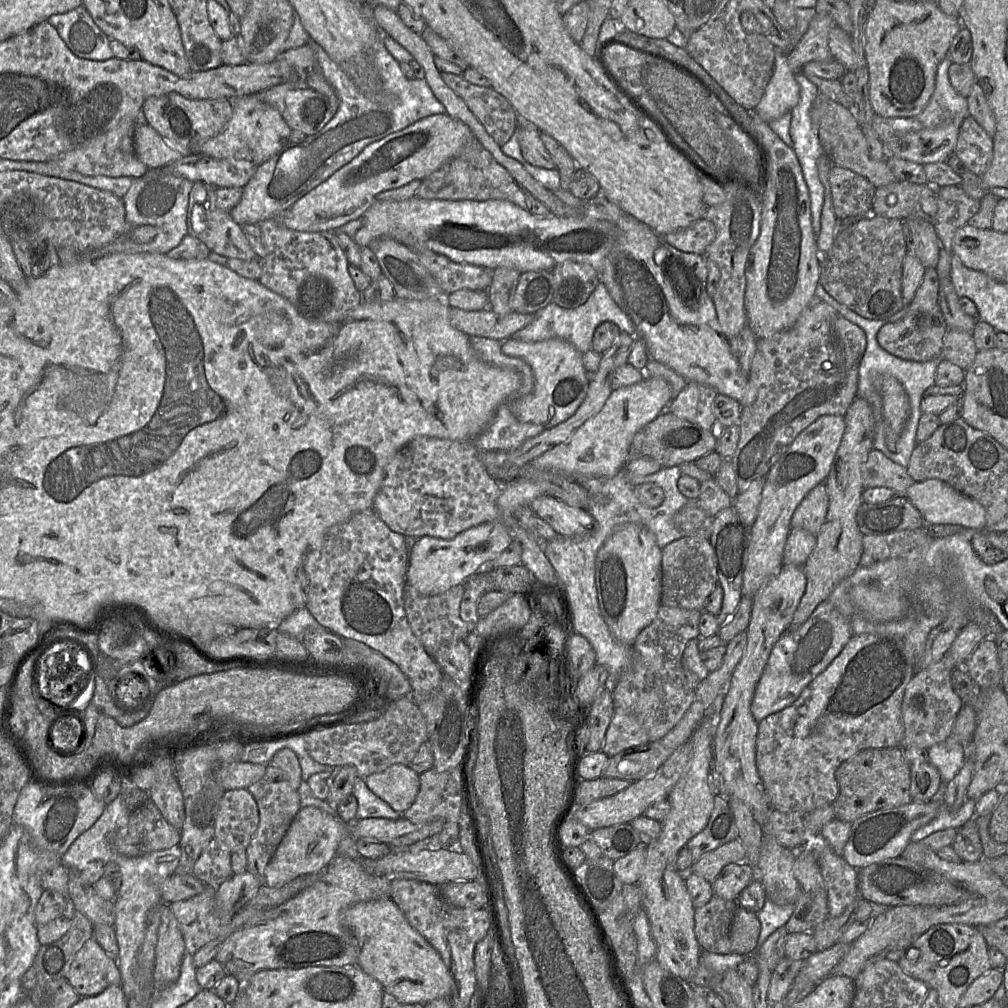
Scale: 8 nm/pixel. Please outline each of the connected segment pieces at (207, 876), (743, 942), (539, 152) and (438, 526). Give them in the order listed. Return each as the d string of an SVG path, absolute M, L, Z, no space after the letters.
M213 838L197 859L192 874L206 886L216 889L234 874L231 853Z
M737 906L730 928L732 952L741 955L752 953L757 945L760 929L757 913Z
M518 115L516 132L523 158L533 166L544 169L556 169L556 165L546 150L541 138L540 130Z
M420 436L385 466L373 510L389 529L404 537L452 539L482 523L502 521L497 504L500 493L501 483L487 473L473 443Z

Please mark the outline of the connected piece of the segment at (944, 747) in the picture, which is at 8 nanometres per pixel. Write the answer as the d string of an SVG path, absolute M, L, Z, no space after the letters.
M948 737L927 750L928 762L940 773L941 783L948 784L958 773L964 763L962 745Z

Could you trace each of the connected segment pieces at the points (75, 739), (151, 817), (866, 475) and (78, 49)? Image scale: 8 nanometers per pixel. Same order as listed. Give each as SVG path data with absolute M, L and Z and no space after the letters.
M76 716L57 719L51 726L49 738L55 750L64 754L73 753L83 737L83 724Z
M151 802L130 812L126 826L107 835L110 847L127 857L141 857L151 852L179 845L180 831L176 830Z
M872 449L866 461L861 467L862 483L865 489L875 487L886 487L892 489L896 496L905 496L907 489L914 484L913 478L909 475L907 468L896 464L887 458L881 451Z
M83 6L52 15L46 22L57 30L67 47L77 57L94 61L105 61L114 57L109 46L110 39L95 24Z

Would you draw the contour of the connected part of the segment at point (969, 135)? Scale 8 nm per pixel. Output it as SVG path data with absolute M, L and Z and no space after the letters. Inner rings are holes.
M968 114L961 123L954 153L966 169L981 176L991 164L993 148L993 137Z

